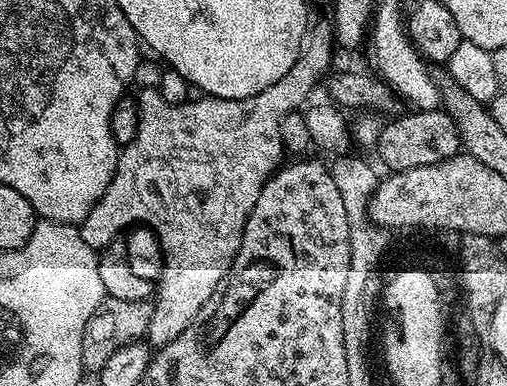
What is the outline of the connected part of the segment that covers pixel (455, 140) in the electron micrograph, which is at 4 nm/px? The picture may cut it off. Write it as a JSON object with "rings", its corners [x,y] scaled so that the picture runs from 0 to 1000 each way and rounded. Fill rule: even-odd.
{"rings":[[[828,282],[807,288],[777,313],[767,313],[750,326],[750,345],[740,373],[740,391],[751,404],[751,417],[761,427],[761,440],[789,443],[817,438],[836,427],[856,427],[880,417],[884,407],[903,404],[911,383],[909,358],[901,352],[897,319],[886,295],[860,282]]]}

